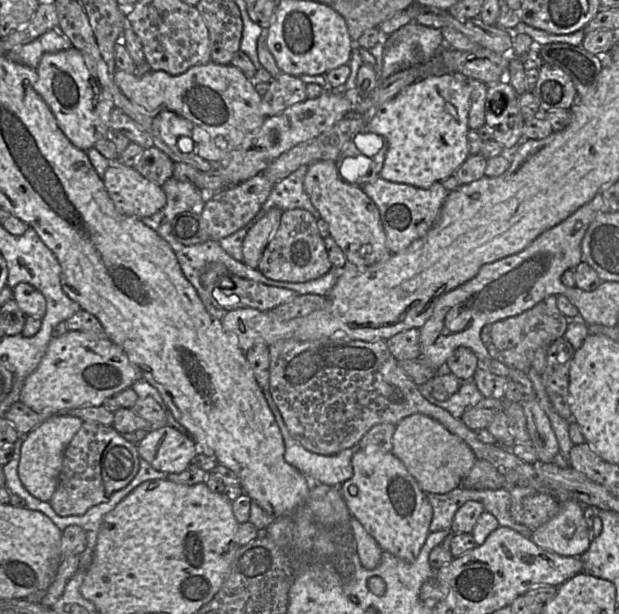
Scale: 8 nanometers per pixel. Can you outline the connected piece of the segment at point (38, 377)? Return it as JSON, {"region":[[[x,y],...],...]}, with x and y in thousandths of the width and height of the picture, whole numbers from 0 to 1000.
{"region":[[[108,539],[94,550],[82,550],[63,594],[40,617],[31,653],[58,671],[162,661],[171,648],[210,632],[225,617],[228,617],[226,604],[208,588],[197,568],[173,547]]]}

